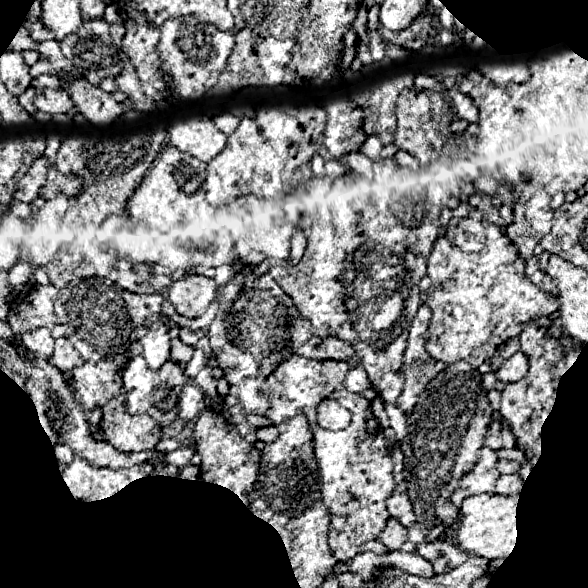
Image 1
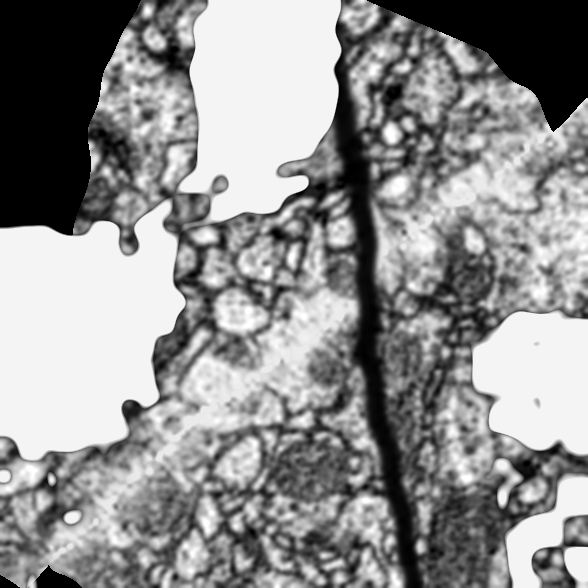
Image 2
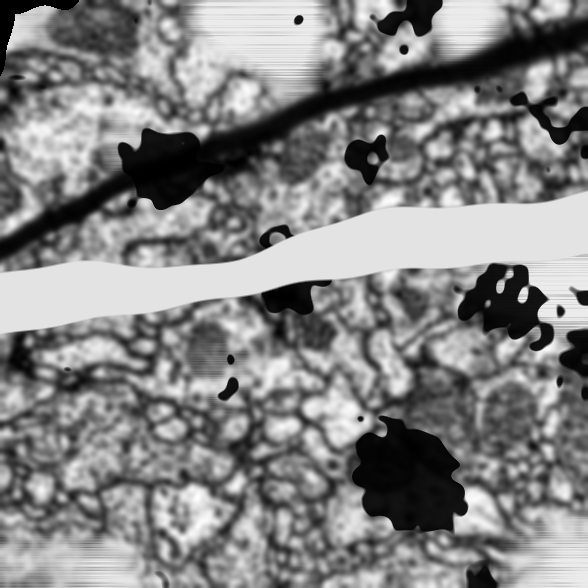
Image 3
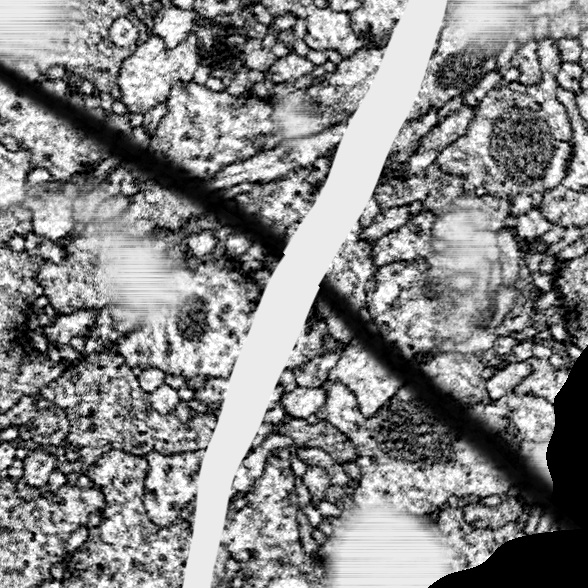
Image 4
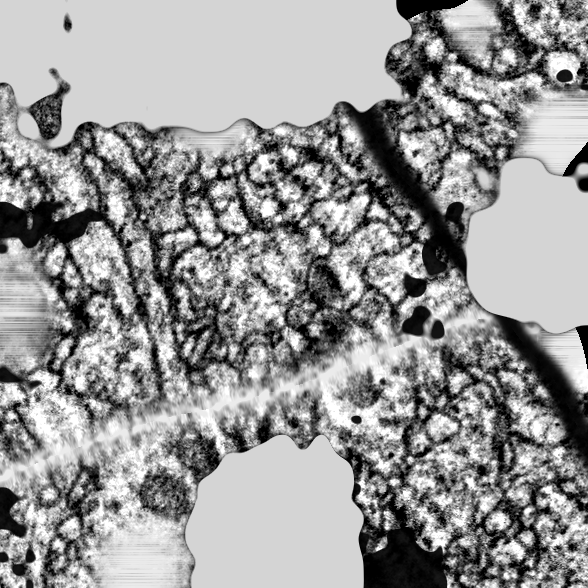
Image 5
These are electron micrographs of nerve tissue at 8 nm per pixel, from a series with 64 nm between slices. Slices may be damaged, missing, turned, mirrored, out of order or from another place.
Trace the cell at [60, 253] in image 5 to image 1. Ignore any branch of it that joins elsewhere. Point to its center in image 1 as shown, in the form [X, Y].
[513, 369]

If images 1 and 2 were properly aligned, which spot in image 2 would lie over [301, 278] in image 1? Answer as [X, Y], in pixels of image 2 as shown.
[353, 423]

